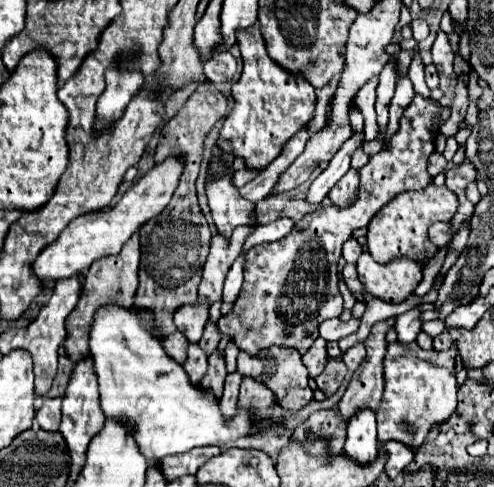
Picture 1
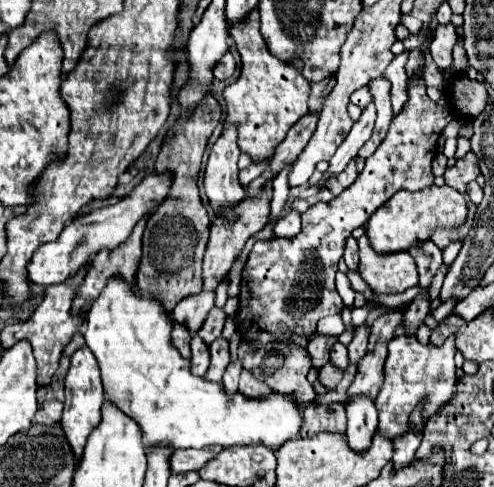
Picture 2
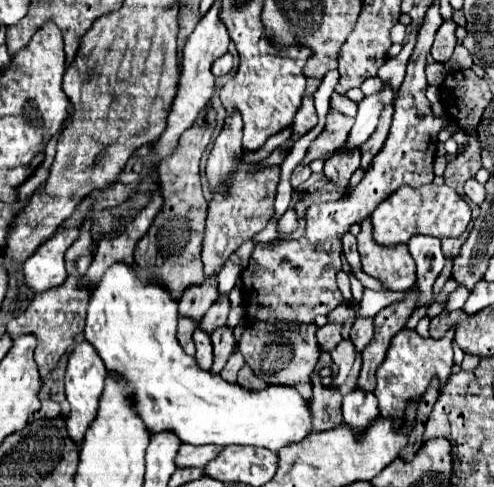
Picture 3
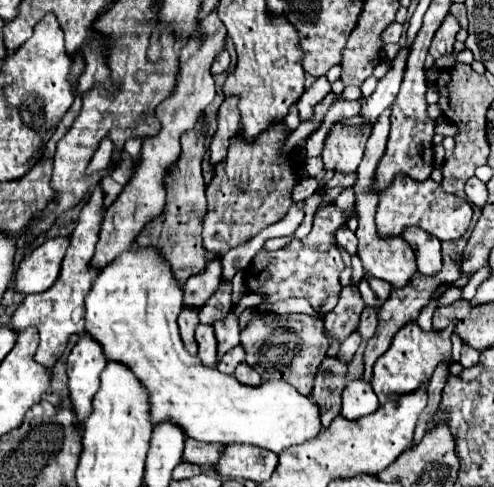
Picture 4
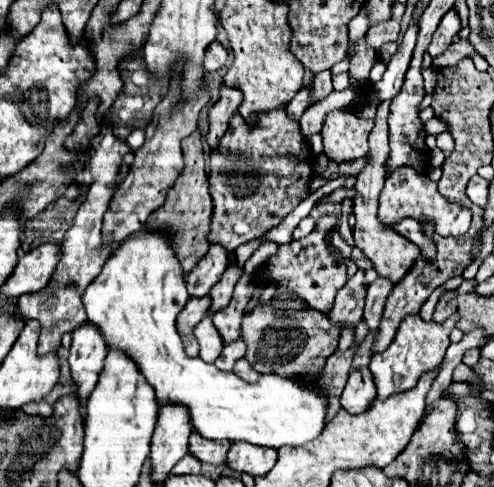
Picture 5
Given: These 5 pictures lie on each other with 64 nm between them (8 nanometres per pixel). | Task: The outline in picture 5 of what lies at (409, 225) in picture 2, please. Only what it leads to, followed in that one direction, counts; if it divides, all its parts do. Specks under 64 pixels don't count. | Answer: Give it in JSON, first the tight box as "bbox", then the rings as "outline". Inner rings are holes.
{"bbox":[378,166,472,238],"outline":[[[402,166],[402,168],[396,168],[386,178],[386,184],[380,192],[378,220],[384,226],[392,226],[392,224],[400,222],[402,218],[414,218],[418,222],[428,222],[428,224],[432,224],[434,232],[438,232],[440,236],[456,238],[456,236],[462,236],[464,232],[468,232],[470,220],[472,220],[472,210],[460,202],[450,202],[448,198],[438,194],[436,182],[432,182],[428,176],[418,174],[410,166]]]}

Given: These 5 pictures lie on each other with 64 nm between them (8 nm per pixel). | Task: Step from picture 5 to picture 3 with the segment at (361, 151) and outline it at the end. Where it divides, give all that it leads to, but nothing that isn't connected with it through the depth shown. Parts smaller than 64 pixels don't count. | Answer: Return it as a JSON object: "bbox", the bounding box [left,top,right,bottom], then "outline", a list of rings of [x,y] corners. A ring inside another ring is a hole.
{"bbox":[324,150,360,188],"outline":[[[358,150],[348,152],[346,156],[340,154],[340,152],[336,152],[334,156],[330,156],[326,160],[324,174],[338,188],[346,188],[350,184],[352,174],[358,170],[358,166],[360,166],[360,152]]]}

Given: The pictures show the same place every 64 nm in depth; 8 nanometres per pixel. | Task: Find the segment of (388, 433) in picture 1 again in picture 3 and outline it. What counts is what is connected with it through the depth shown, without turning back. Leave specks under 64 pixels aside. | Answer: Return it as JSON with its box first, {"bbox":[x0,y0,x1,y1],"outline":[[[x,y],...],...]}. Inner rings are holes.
{"bbox":[376,330,454,430],"outline":[[[400,330],[388,348],[386,360],[378,368],[378,386],[376,386],[376,398],[382,418],[394,420],[394,428],[398,430],[404,422],[404,412],[408,404],[416,398],[420,398],[426,388],[430,386],[432,378],[438,378],[440,390],[448,382],[448,376],[452,374],[452,340],[454,332],[448,330],[442,340],[432,338],[420,338],[414,330]]]}

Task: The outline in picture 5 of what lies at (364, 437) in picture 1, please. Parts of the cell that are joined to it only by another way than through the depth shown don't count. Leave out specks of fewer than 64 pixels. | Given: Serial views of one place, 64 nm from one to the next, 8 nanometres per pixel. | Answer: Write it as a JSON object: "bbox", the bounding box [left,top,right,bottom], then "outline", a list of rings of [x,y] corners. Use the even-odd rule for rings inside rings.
{"bbox":[340,368,376,414],"outline":[[[368,368],[352,370],[348,384],[340,396],[342,408],[350,414],[362,414],[372,406],[374,400],[376,400],[376,386],[370,370]]]}

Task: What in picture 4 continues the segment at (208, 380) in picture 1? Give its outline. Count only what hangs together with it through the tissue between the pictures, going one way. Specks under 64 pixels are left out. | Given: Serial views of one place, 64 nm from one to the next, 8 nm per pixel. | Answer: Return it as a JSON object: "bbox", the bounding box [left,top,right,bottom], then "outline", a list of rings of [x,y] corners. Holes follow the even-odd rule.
{"bbox":[214,312,240,360],"outline":[[[230,312],[226,320],[220,320],[214,324],[216,344],[218,344],[218,360],[224,356],[224,352],[232,350],[240,344],[240,330],[238,330],[238,318]]]}

